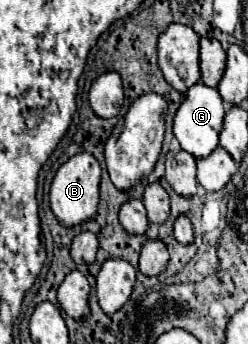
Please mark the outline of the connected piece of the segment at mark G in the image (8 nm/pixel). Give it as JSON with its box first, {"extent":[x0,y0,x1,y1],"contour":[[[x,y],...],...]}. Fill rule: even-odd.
{"extent":[174,84,226,158],"contour":[[[194,84],[184,96],[186,98],[174,118],[174,136],[180,142],[184,152],[192,154],[194,158],[206,158],[218,146],[218,138],[222,132],[222,120],[226,114],[224,102],[220,100],[220,94],[216,92],[216,88],[208,88],[206,84]]]}

